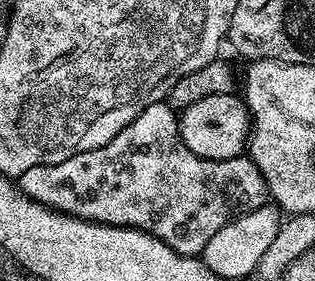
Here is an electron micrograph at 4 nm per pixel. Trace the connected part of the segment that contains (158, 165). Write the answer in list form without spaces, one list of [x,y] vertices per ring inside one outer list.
[[[165,101],[148,105],[148,109],[144,109],[144,113],[135,117],[127,127],[120,129],[108,145],[88,153],[76,153],[76,157],[68,157],[68,161],[36,165],[17,176],[16,182],[28,197],[40,201],[45,207],[93,223],[111,223],[113,227],[134,227],[138,231],[147,231],[178,254],[195,257],[201,256],[212,233],[238,215],[263,206],[268,199],[264,177],[249,157],[212,161],[196,157],[192,149],[185,147],[178,132],[175,108]]]

